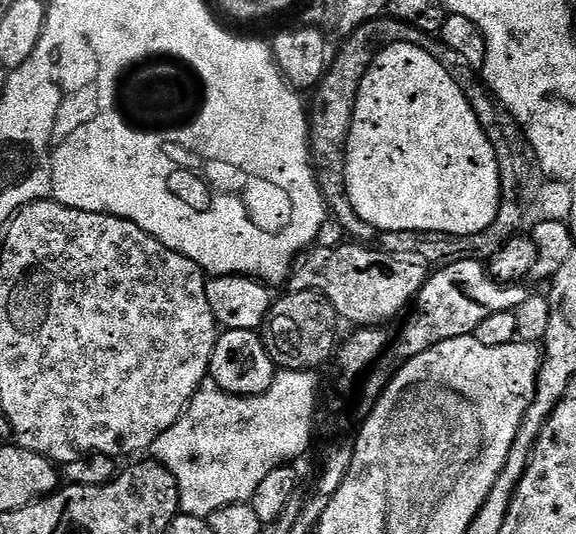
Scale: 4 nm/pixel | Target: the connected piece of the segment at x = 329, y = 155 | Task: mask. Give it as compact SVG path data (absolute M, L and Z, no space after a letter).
M379 17L356 28L358 39L354 39L354 43L343 42L339 51L337 48L336 54L330 60L330 68L313 92L314 104L309 104L308 107L310 150L314 158L312 166L316 172L318 187L326 200L329 214L338 220L347 236L354 241L370 241L370 238L375 238L376 232L372 225L368 225L368 221L359 217L356 209L352 209L352 201L346 188L346 142L350 136L358 90L372 65L373 59L370 55L374 58L378 56L374 47L379 50L389 47L386 39L390 39L390 24L393 20L390 17Z

